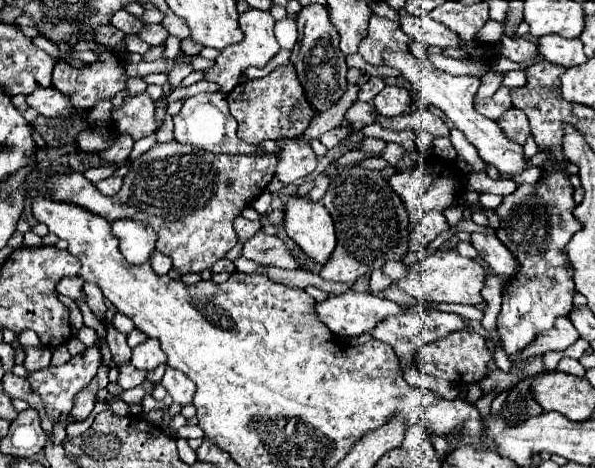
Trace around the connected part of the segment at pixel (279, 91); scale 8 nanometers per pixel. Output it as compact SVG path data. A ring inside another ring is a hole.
M292 64L276 66L264 78L240 82L228 94L228 104L230 104L230 114L238 122L238 138L250 144L260 144L262 140L268 138L272 140L288 138L288 136L298 138L308 128L310 120L318 118L318 110L314 110L314 106L308 102Z

